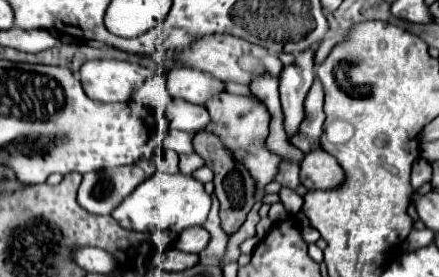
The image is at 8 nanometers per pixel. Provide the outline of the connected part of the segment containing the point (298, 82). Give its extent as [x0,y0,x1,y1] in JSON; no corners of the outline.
[280,48,314,138]

